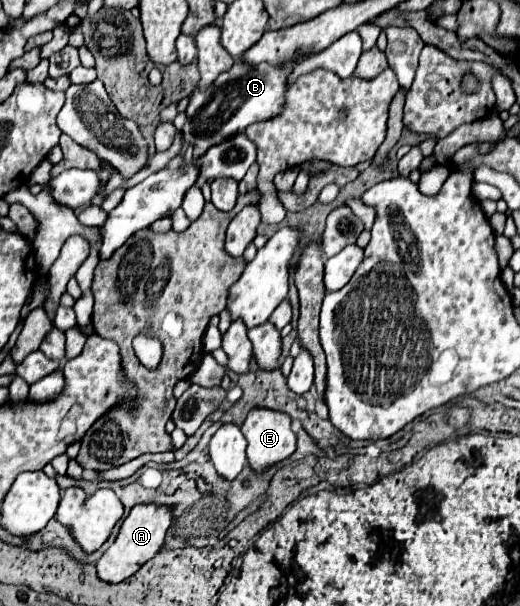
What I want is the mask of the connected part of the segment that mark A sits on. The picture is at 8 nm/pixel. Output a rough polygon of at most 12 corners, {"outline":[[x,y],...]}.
{"outline":[[133,507],[97,577],[121,583],[163,547],[173,507]]}

